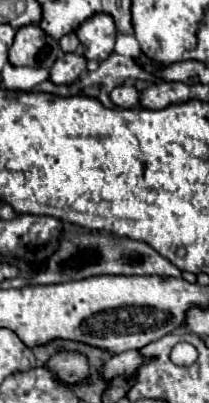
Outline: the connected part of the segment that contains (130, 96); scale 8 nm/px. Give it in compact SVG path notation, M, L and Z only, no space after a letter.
M121 85L121 87L115 87L111 91L111 101L117 105L117 107L123 107L123 109L131 109L135 105L139 105L139 91L131 85Z

